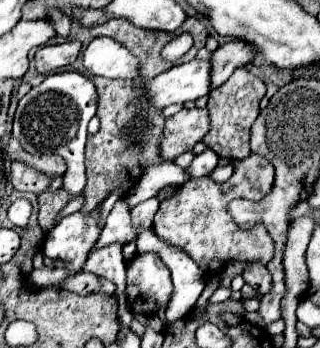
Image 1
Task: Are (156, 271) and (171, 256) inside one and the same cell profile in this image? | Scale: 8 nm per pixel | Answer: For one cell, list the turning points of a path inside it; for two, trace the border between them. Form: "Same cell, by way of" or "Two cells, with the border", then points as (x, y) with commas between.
Two cells, with the border (137, 254), (142, 255), (153, 252), (159, 256), (159, 259), (169, 269), (174, 289), (168, 310), (166, 310)

